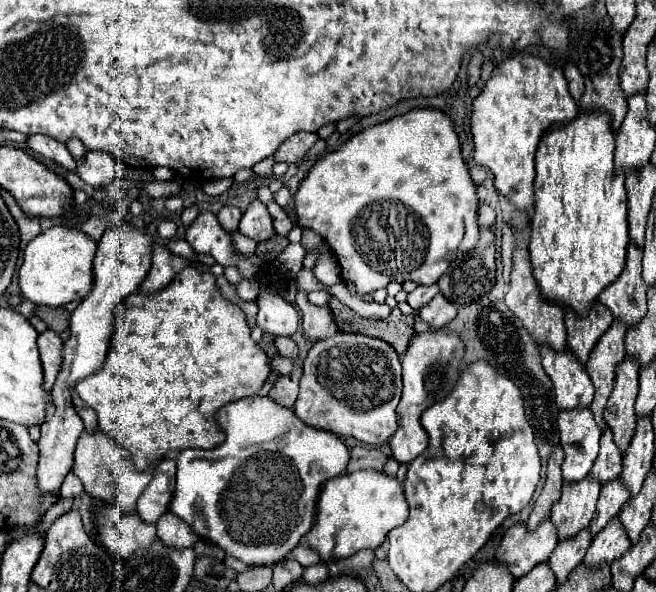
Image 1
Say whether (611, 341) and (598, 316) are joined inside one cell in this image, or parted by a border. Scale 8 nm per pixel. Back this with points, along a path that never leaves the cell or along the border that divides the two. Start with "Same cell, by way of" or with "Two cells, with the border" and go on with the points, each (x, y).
Two cells, with the border (585, 366), (591, 356), (591, 351), (595, 348), (596, 342), (599, 342), (599, 339), (609, 330), (614, 320)

